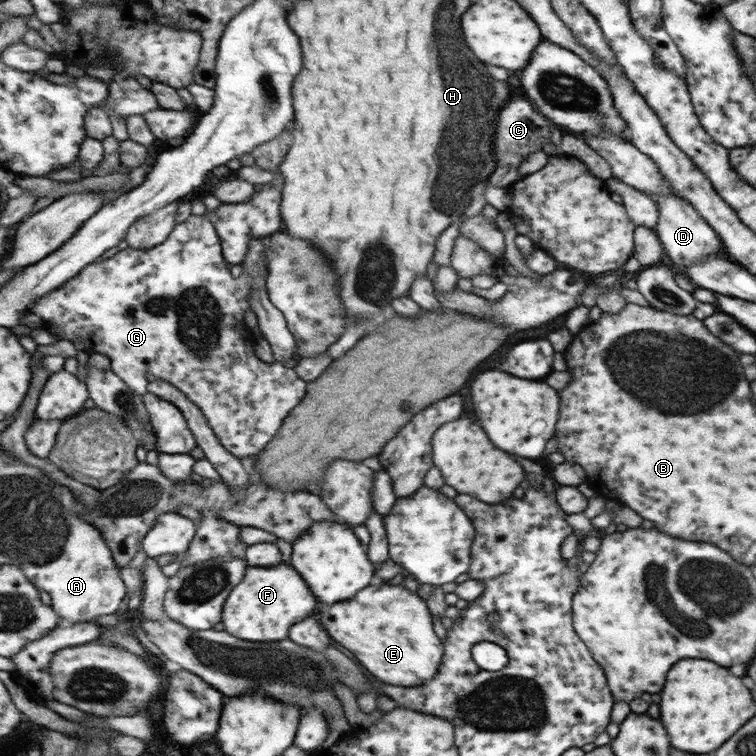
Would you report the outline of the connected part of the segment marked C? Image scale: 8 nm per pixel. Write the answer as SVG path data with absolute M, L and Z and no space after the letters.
M528 99L515 100L515 102L505 104L503 112L499 112L497 132L494 134L493 153L497 163L494 171L487 176L488 185L510 188L514 183L518 183L518 180L522 178L517 171L519 164L525 160L527 154L539 152L544 144L550 142L549 132L551 132L551 122L545 120L545 116L542 116Z

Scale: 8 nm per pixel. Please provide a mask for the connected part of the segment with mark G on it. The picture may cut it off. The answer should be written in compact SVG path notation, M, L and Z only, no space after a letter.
M191 214L185 221L175 226L165 242L157 246L148 249L136 249L128 246L112 257L97 259L86 270L81 271L79 275L71 279L66 286L59 287L59 290L51 291L51 294L43 295L43 298L37 299L32 312L42 321L57 324L55 330L59 330L59 332L56 333L56 339L75 340L75 342L81 342L89 354L99 353L109 356L112 372L116 372L117 376L124 380L135 393L140 395L148 393L148 384L151 382L149 374L157 379L174 384L203 411L217 438L231 454L240 459L249 458L249 456L258 455L267 448L269 442L275 438L275 434L278 434L281 426L285 424L285 418L291 414L291 410L294 410L295 406L299 406L306 398L308 386L305 380L301 380L299 376L295 375L293 367L287 368L285 364L277 361L273 363L263 362L255 356L255 337L252 337L249 328L247 328L247 312L252 311L251 279L248 276L254 274L243 271L243 274L235 276L235 272L231 272L232 265L227 262L227 257L222 251L222 238L215 228L214 221L210 219L208 214L201 216Z

